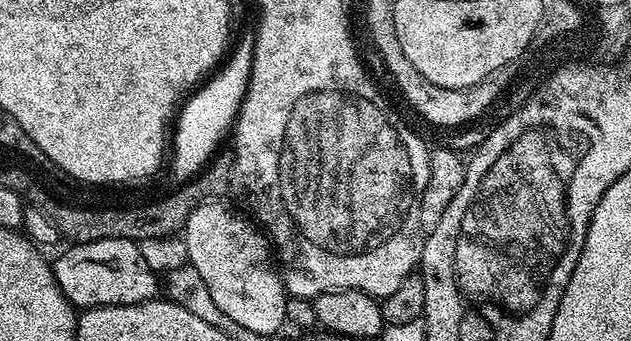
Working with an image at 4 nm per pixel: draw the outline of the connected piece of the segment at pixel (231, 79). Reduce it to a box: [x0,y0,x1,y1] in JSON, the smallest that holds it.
[173,47,252,180]

